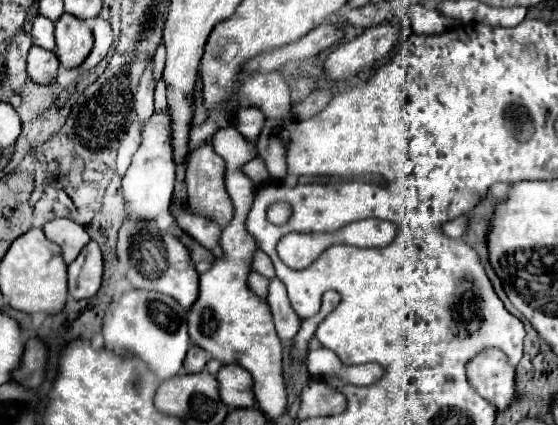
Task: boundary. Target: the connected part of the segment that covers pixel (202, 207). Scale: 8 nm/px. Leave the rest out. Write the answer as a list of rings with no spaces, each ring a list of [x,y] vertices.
[[[204,140],[202,146],[198,146],[188,156],[186,184],[188,184],[188,206],[190,206],[190,210],[202,218],[216,222],[224,230],[234,218],[234,204],[232,204],[232,200],[226,192],[226,186],[224,186],[224,160],[214,152],[212,140]]]

